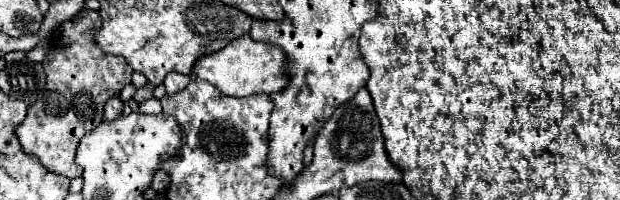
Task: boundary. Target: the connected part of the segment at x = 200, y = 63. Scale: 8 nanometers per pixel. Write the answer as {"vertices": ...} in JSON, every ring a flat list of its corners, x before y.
{"vertices":[[242,35,240,39,228,43,224,49,196,59,192,75,194,79,210,81,220,93,230,97,250,97,258,93,270,95,274,91,280,91,286,83,282,65,284,65,284,51,280,51,280,47,258,43,250,35]]}

